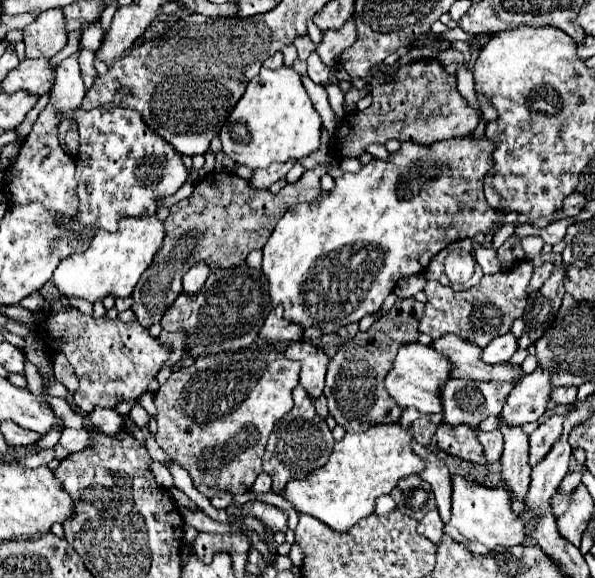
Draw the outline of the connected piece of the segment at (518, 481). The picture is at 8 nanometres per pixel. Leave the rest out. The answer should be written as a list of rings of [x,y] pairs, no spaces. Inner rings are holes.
[[[499,422],[497,430],[503,432],[505,436],[505,450],[501,458],[501,478],[509,484],[509,492],[513,498],[513,510],[523,512],[525,504],[523,498],[527,496],[527,486],[529,486],[529,476],[531,476],[531,466],[527,464],[527,434],[519,426],[505,426]]]

